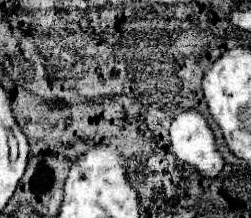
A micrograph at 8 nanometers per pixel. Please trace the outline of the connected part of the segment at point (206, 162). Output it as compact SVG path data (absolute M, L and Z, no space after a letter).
M197 110L179 114L169 128L173 154L203 178L217 178L223 170L223 158L217 152L215 136Z

